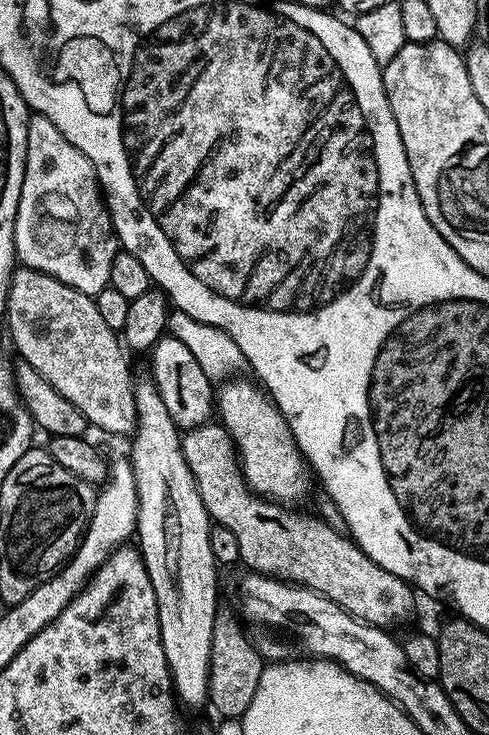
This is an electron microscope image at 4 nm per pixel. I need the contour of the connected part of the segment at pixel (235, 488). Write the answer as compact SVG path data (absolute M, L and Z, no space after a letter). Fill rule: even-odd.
M209 422L189 428L183 433L180 445L209 517L234 534L241 565L261 576L303 584L330 598L357 620L376 628L387 629L392 626L388 624L400 624L413 615L417 597L407 580L390 574L390 570L382 570L355 540L338 534L318 515L292 512L296 510L258 496L248 487L240 470L236 446L223 424Z

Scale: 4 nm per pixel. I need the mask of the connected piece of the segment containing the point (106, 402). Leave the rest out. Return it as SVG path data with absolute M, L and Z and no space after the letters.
M20 266L12 273L12 281L8 287L8 307L6 309L6 315L8 315L8 332L12 335L12 344L20 351L19 359L25 364L34 366L34 370L38 370L38 374L42 374L42 378L46 378L46 382L50 382L50 386L54 386L54 390L58 390L58 394L62 394L62 398L74 402L74 406L78 406L78 410L82 410L82 414L86 417L89 425L91 425L93 429L101 428L104 432L113 432L116 436L126 435L125 437L135 433L136 389L134 387L134 379L132 380L132 372L128 369L127 358L129 359L129 357L122 347L122 340L118 335L117 329L106 326L106 321L102 318L102 314L98 314L98 306L93 297L82 294L78 290L74 290L70 286L58 282L58 278L54 278L50 274L39 272L33 268Z

